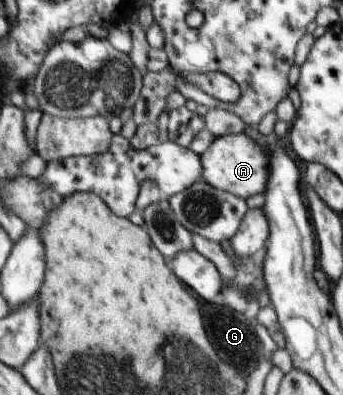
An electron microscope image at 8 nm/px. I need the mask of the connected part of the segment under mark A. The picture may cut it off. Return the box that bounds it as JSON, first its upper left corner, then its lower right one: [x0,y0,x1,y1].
[200,132,270,199]

